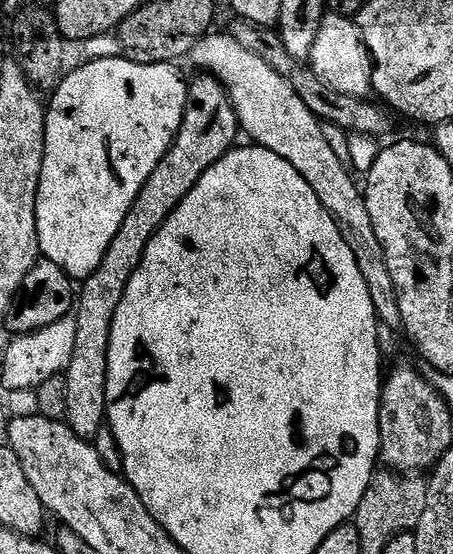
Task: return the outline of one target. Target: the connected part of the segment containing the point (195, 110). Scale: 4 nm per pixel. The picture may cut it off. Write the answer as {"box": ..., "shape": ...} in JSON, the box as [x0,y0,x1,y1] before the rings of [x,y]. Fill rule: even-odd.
{"box":[65,75,241,439],"shape":[[[199,75],[195,82],[192,80],[187,86],[185,115],[175,142],[161,163],[153,167],[153,175],[145,179],[145,187],[141,187],[133,207],[129,207],[125,223],[121,223],[117,235],[113,235],[113,243],[109,243],[109,251],[105,251],[101,267],[97,267],[97,271],[93,271],[93,275],[89,275],[78,290],[77,304],[73,309],[77,343],[73,343],[73,359],[65,374],[69,387],[69,411],[65,423],[78,437],[94,439],[107,420],[109,335],[117,307],[121,307],[125,287],[129,287],[129,279],[133,279],[133,271],[137,271],[145,255],[145,247],[149,247],[149,239],[153,239],[155,232],[163,226],[165,219],[169,219],[185,195],[197,187],[201,175],[236,148],[238,137],[241,137],[241,130],[237,111],[229,99],[227,88],[213,76]]]}

